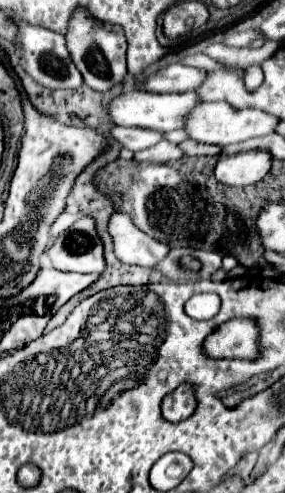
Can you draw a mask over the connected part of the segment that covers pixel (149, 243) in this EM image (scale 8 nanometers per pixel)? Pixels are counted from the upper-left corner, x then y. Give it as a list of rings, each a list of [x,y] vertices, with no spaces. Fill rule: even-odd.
[[[114,211],[110,215],[108,233],[112,235],[116,257],[128,265],[154,267],[170,251],[168,245],[142,233],[122,211]]]

